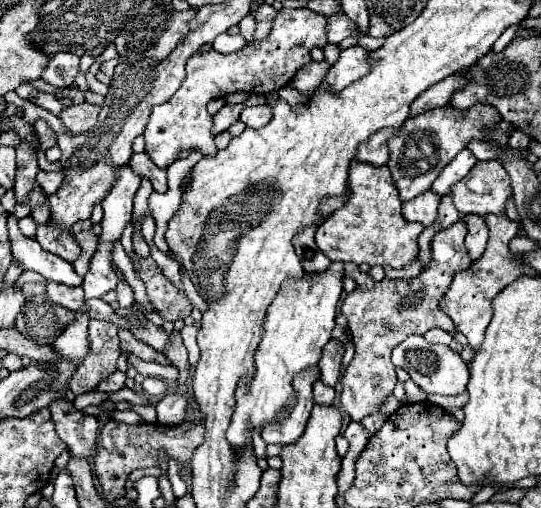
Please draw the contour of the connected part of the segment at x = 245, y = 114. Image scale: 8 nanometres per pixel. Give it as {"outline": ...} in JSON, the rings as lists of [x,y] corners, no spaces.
{"outline":[[[264,104],[264,106],[254,106],[254,108],[244,108],[240,114],[240,122],[244,122],[250,128],[262,128],[270,122],[272,118],[272,110]]]}

